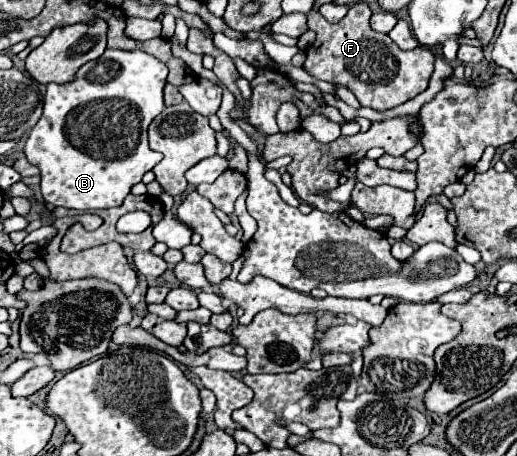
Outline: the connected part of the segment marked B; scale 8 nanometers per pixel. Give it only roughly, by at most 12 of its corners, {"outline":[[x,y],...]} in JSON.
{"outline":[[105,50],[47,84],[45,202],[115,208],[161,154],[167,66]]}

